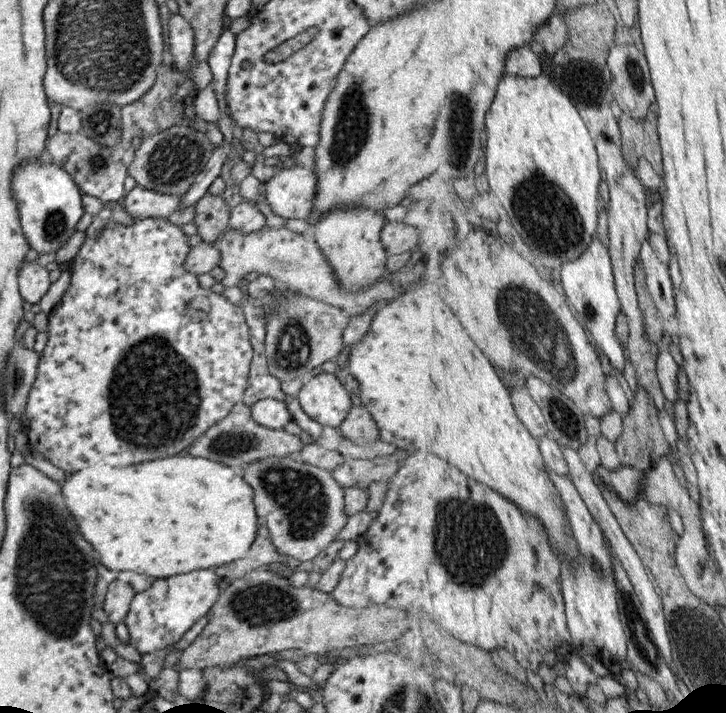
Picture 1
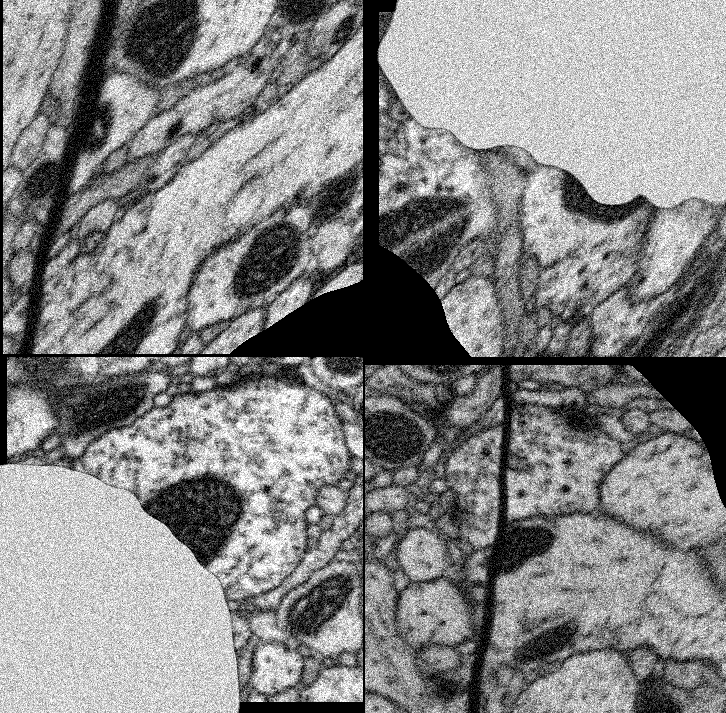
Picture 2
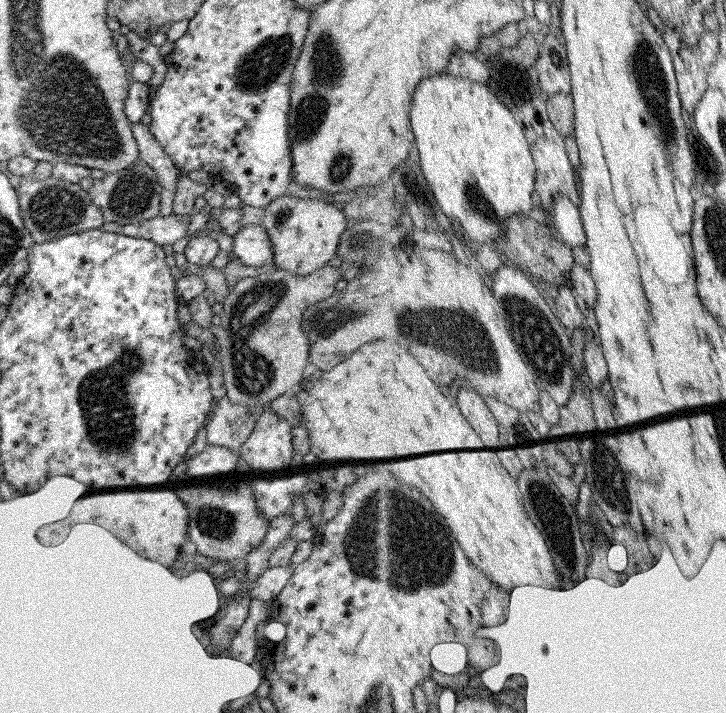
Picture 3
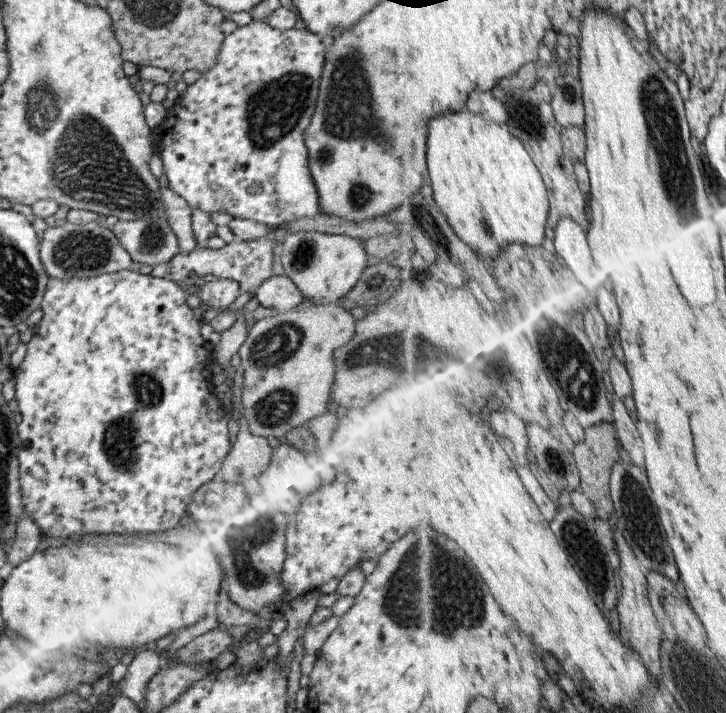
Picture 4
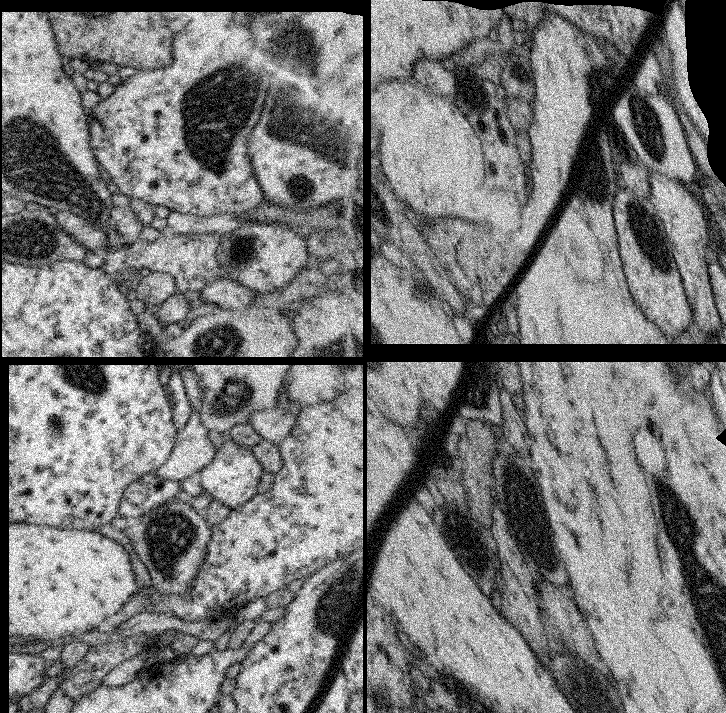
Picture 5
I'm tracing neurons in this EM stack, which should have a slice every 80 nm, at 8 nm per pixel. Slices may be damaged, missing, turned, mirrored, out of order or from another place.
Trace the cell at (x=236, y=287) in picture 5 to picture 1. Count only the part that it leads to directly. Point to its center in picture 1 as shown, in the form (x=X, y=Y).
(x=289, y=193)

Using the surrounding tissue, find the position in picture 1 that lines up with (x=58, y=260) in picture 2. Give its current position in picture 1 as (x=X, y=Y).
(x=668, y=417)

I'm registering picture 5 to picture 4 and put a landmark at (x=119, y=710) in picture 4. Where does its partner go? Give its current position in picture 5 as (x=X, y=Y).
(x=37, y=711)

